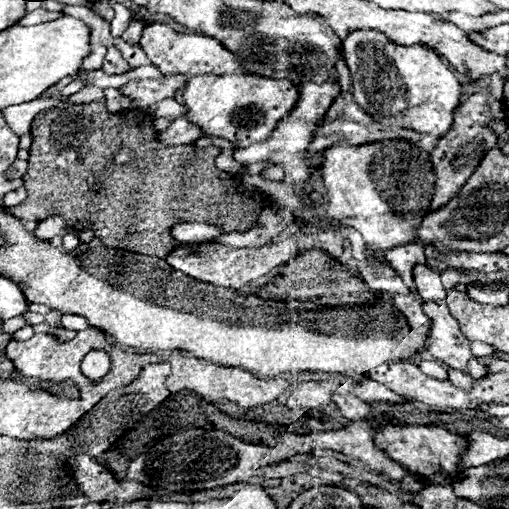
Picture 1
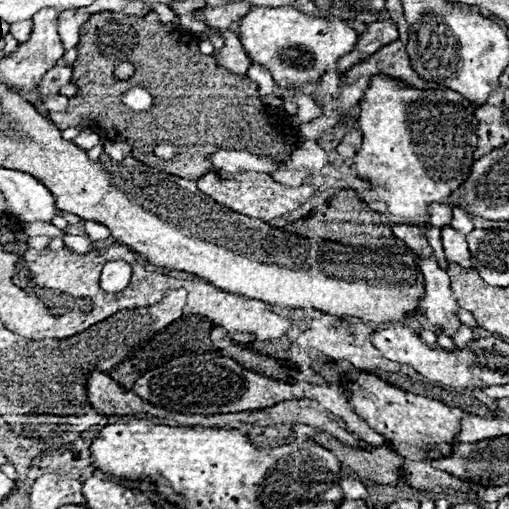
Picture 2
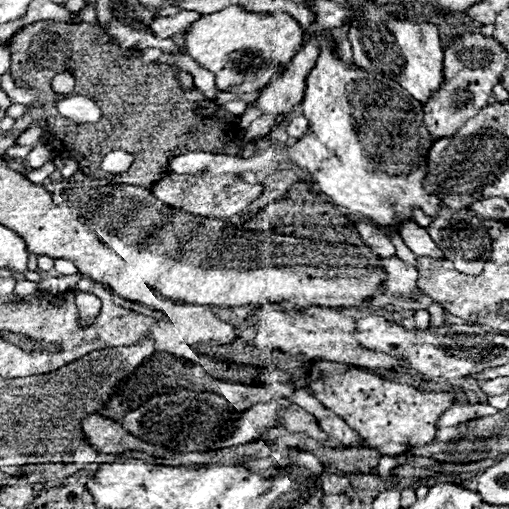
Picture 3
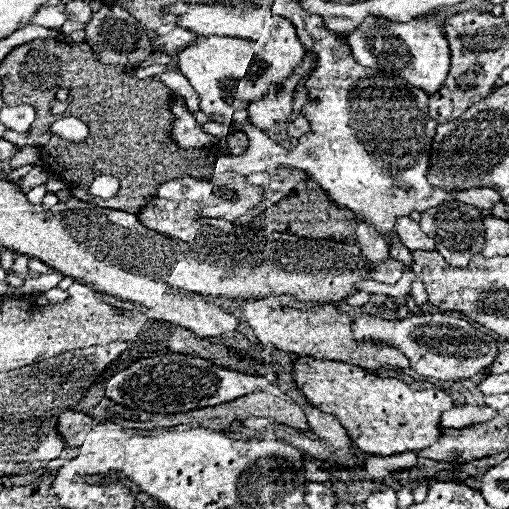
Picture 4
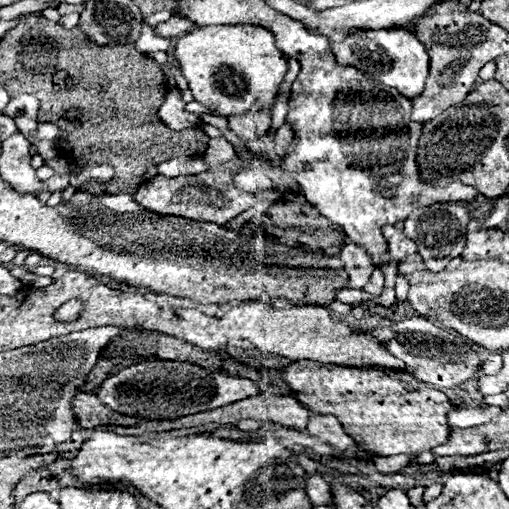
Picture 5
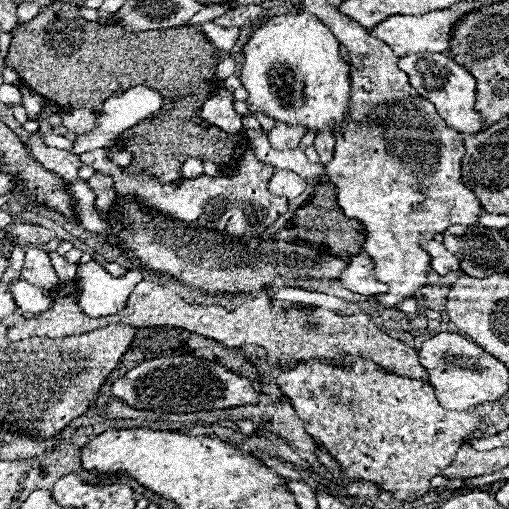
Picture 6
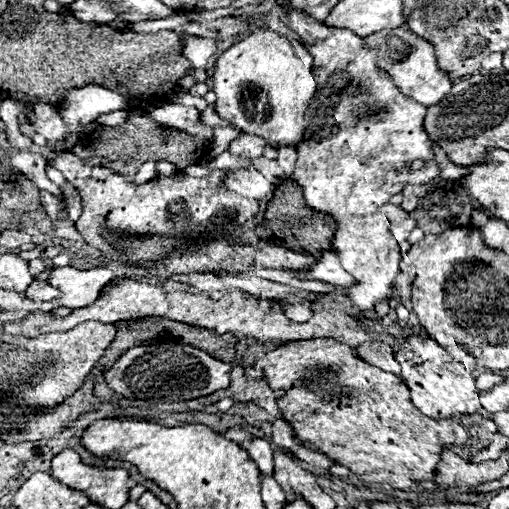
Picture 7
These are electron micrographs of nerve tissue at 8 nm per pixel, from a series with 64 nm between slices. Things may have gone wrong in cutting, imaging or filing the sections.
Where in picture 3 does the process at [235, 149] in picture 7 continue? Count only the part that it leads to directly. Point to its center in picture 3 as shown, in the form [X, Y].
[283, 94]

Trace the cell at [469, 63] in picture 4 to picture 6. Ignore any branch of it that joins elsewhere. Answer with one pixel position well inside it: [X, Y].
[492, 43]

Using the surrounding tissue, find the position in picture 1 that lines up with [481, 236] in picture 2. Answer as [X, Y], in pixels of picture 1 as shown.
[455, 274]

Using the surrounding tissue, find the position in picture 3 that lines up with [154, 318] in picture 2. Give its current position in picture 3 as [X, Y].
[127, 356]

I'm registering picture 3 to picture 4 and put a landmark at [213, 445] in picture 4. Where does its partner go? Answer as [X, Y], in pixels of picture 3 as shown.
[244, 481]

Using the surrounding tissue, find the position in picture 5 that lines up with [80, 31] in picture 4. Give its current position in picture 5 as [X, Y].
[75, 15]

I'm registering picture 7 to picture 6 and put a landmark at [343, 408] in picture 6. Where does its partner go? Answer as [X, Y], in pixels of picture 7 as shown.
[316, 384]

